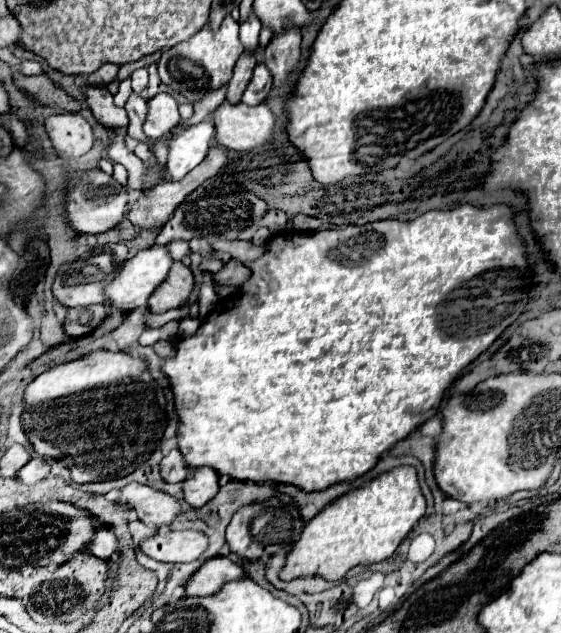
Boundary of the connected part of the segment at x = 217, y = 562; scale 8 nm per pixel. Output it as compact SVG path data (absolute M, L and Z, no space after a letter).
M228 557L208 559L186 583L186 593L190 597L210 597L216 595L226 583L244 579L244 567Z

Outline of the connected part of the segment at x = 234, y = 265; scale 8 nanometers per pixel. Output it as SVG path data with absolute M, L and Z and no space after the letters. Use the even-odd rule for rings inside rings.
M230 259L222 271L214 275L214 281L220 285L242 285L250 279L248 265L242 265L242 261Z

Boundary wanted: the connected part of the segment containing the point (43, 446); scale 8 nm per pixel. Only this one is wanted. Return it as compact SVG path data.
M92 351L78 361L52 367L28 385L24 399L26 409L22 413L22 423L34 451L42 457L54 457L66 465L76 483L108 481L130 475L150 459L168 425L168 401L164 391L152 379L148 363L124 351Z

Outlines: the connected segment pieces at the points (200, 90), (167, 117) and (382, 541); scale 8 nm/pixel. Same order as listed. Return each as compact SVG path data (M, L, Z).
M228 15L222 21L218 33L212 33L208 27L202 27L194 37L182 41L170 49L162 51L158 61L158 75L164 85L182 93L190 103L200 101L206 93L220 89L232 77L232 69L242 55L242 45L238 39L238 23Z
M158 93L148 101L148 115L144 123L144 133L150 139L158 139L172 131L180 123L178 101L168 93Z
M402 465L382 473L368 485L348 491L334 503L326 505L304 527L294 549L286 557L280 577L290 581L304 575L320 575L328 581L340 581L356 565L372 565L390 559L424 513L426 499L414 467Z

